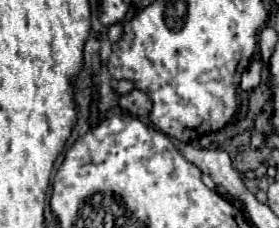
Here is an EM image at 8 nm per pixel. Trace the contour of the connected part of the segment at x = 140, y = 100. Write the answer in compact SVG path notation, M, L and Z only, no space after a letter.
M134 89L134 91L126 93L126 95L120 95L118 97L118 105L120 105L120 109L124 113L130 113L130 115L142 119L142 121L148 121L148 115L152 111L150 97L146 93L138 91L138 89Z

